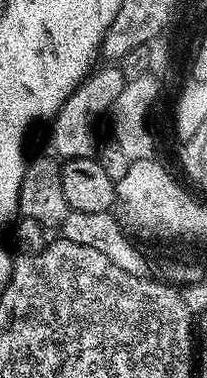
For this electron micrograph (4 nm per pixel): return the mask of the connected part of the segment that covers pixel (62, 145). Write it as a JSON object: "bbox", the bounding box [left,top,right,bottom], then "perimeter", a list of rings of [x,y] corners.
{"bbox":[50,63,126,161],"perimeter":[[[110,63],[107,69],[97,69],[87,76],[79,85],[77,91],[66,100],[58,112],[52,118],[54,126],[50,129],[50,141],[54,144],[53,152],[59,158],[71,161],[72,159],[84,159],[94,157],[100,148],[98,141],[98,120],[109,114],[114,107],[114,101],[120,99],[120,91],[126,86],[126,76],[122,74],[117,64]]]}

